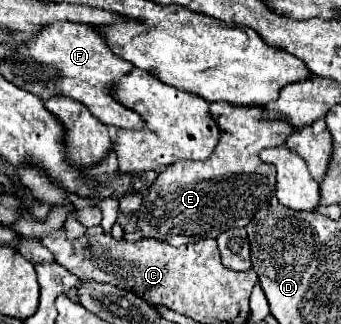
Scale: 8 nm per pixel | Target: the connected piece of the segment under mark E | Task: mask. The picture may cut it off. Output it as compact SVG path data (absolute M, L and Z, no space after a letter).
M212 102L210 114L218 122L222 130L222 138L218 146L214 148L214 154L208 160L184 160L168 166L164 172L158 174L158 178L152 182L146 202L138 212L138 228L150 236L164 240L172 246L182 246L196 242L200 238L218 238L218 234L236 228L236 226L248 226L254 218L254 214L270 204L270 198L276 194L276 172L272 164L266 164L260 160L260 150L268 146L282 146L286 144L286 138L296 132L296 128L284 120L268 120L264 118L262 108L250 108L250 106L230 106L226 102Z

